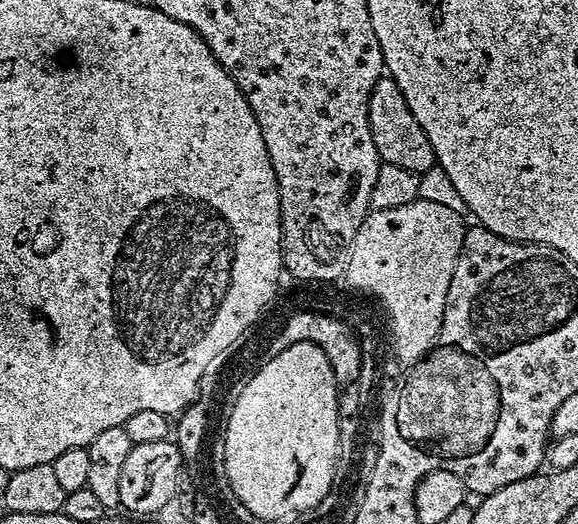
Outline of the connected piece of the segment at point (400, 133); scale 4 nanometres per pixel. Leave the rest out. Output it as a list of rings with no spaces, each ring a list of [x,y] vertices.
[[[384,76],[374,86],[370,97],[370,127],[372,140],[376,140],[378,156],[383,163],[391,162],[421,176],[426,176],[430,169],[435,169],[432,144],[424,128],[420,128],[416,116],[412,116],[412,108],[408,108],[408,100],[404,100],[404,92],[400,92],[394,78]]]

